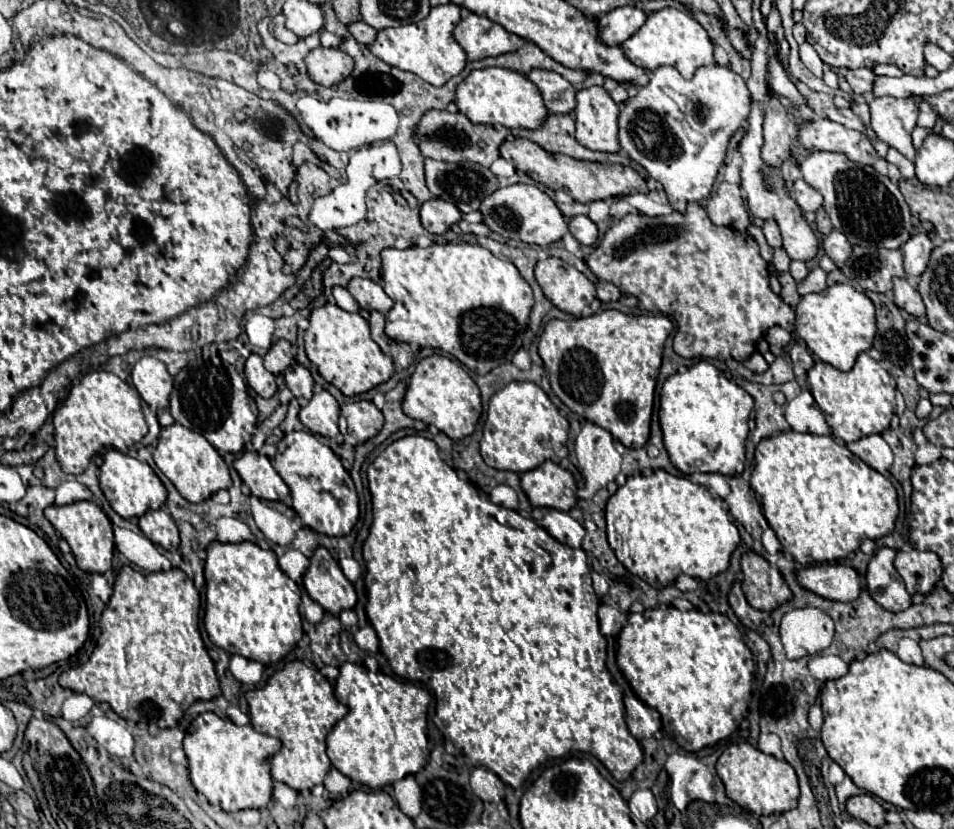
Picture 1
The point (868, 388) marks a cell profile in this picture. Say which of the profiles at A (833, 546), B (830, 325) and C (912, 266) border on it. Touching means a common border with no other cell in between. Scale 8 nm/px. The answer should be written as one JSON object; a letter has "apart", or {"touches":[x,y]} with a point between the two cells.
{"A":{"touches":[839,439]},"B":{"touches":[838,368]},"C":"apart"}

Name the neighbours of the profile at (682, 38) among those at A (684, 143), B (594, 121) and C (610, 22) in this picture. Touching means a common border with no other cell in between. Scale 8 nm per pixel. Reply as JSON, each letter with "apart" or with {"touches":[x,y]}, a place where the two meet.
{"A":{"touches":[680,72]},"B":"apart","C":{"touches":[636,31]}}

